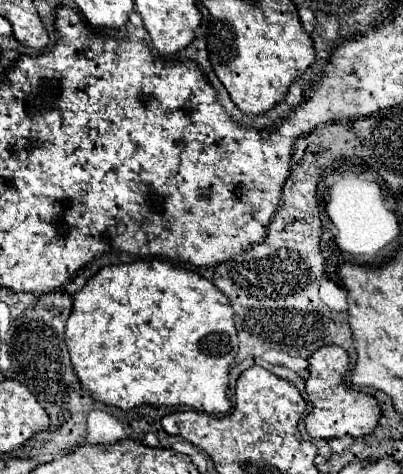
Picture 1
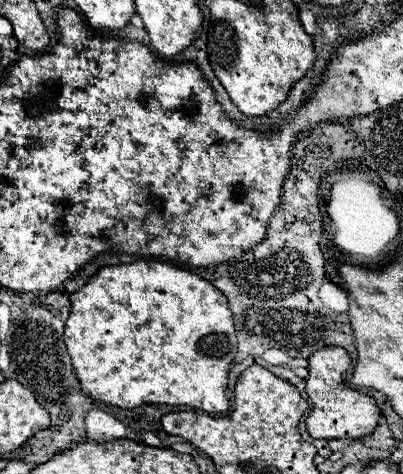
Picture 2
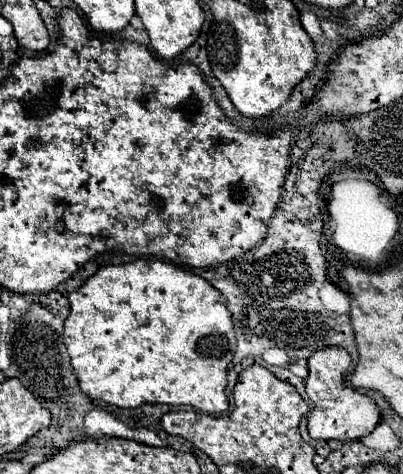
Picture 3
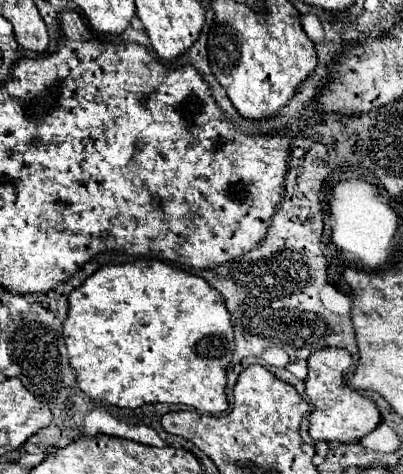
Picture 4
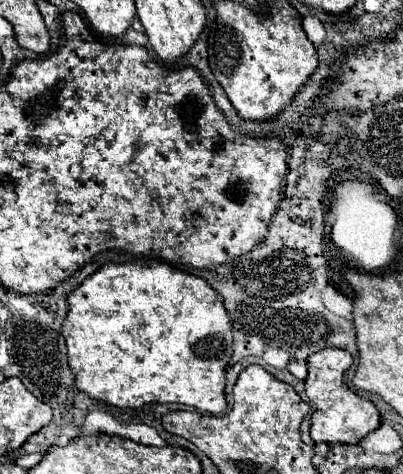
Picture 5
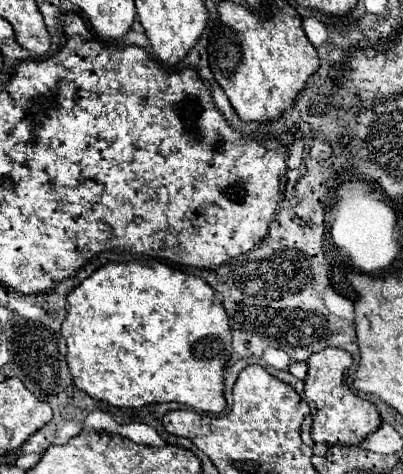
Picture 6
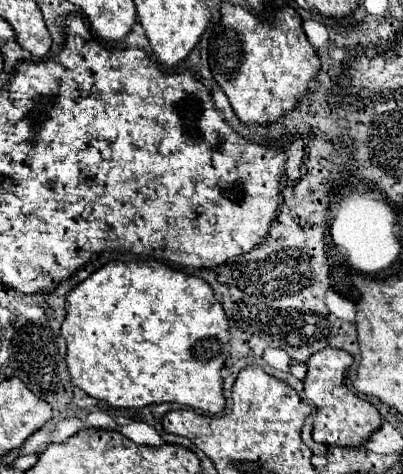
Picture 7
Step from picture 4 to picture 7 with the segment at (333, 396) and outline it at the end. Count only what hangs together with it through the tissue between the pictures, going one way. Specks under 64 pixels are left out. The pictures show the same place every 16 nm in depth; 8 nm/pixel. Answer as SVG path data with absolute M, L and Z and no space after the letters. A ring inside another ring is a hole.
M324 348L308 358L308 374L304 378L304 394L316 406L312 438L314 442L336 442L330 446L360 446L372 432L382 426L380 412L368 400L356 396L344 384L344 370L352 366L352 356L346 350ZM330 420L340 420L332 422Z

